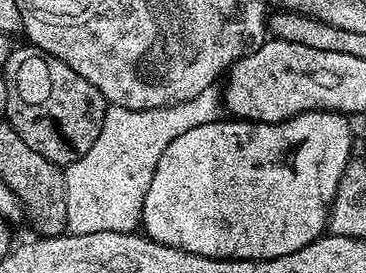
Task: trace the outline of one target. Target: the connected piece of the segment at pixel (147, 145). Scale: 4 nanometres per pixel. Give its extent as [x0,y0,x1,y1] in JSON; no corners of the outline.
[63,89,211,234]

